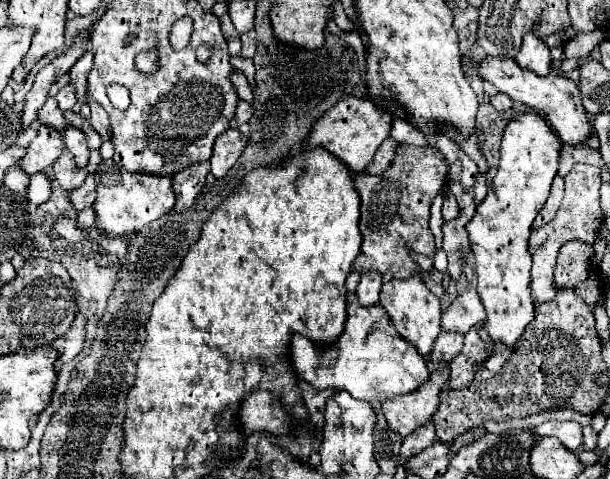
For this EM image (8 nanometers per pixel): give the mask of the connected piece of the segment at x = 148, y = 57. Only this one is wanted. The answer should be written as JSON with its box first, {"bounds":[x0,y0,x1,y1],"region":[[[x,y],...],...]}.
{"bounds":[135,53,157,73],"region":[[[139,53],[139,57],[135,59],[137,69],[141,69],[141,73],[155,73],[157,71],[157,53]]]}

